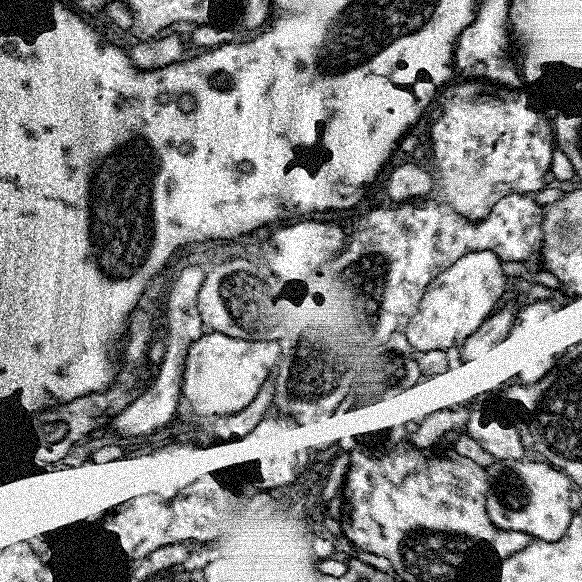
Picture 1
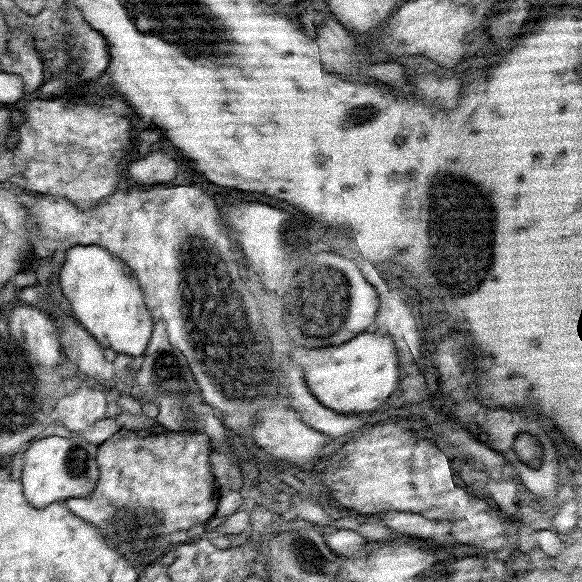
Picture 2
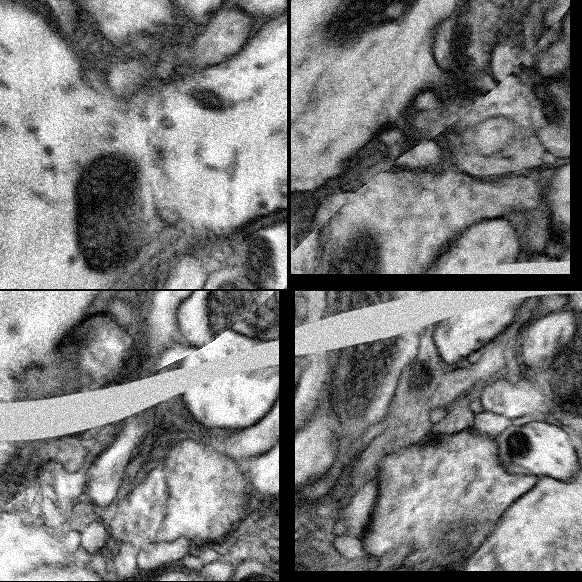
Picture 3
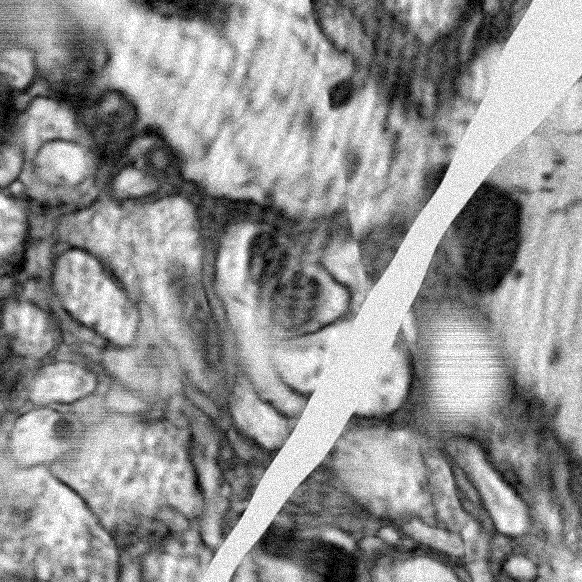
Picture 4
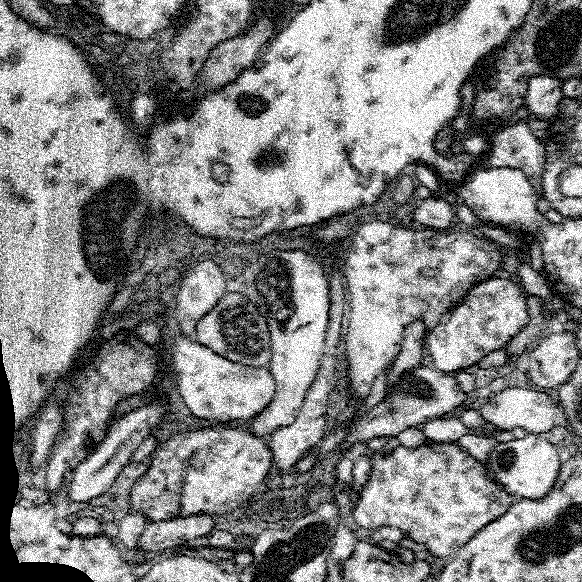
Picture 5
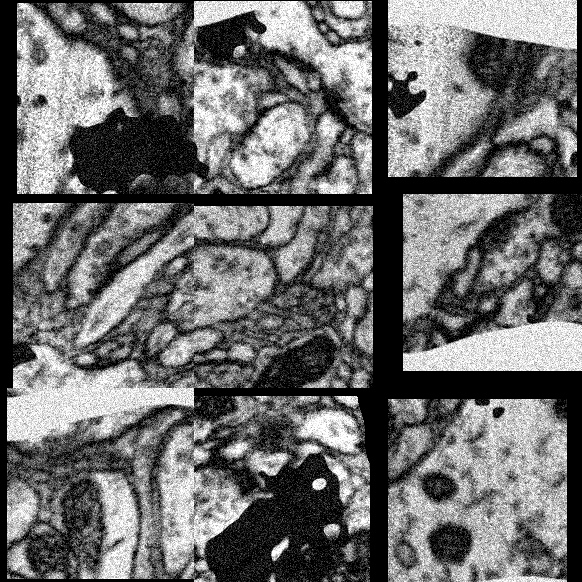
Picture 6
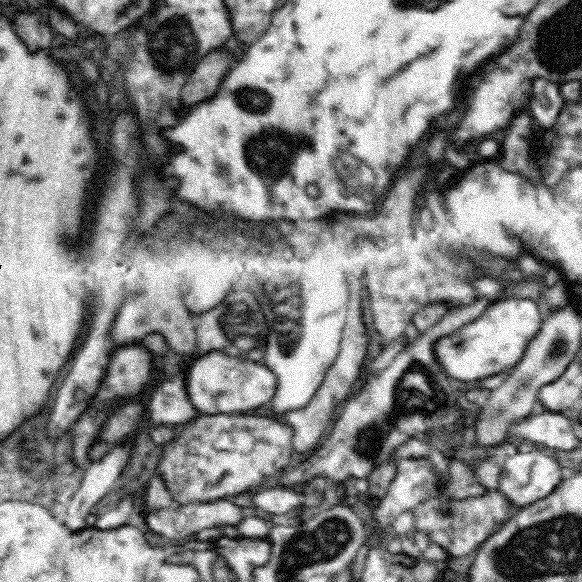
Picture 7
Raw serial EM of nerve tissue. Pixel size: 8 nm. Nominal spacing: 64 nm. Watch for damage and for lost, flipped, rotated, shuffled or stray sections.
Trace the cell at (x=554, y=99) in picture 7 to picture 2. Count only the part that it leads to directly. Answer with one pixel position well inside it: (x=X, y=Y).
(x=19, y=59)

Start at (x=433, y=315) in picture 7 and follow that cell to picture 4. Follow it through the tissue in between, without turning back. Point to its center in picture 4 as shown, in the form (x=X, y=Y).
(x=156, y=351)

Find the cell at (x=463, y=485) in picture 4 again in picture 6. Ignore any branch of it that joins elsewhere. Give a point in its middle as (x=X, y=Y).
(x=173, y=268)

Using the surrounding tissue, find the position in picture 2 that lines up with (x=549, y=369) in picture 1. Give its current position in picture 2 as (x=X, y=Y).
(x=29, y=345)

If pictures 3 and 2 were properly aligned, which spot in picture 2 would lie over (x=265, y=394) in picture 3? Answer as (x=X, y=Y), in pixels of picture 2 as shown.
(x=319, y=379)

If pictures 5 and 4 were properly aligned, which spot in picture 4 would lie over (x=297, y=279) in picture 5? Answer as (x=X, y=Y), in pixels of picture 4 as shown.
(x=244, y=256)

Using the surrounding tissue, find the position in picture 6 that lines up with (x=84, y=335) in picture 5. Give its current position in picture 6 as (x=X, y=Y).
(x=467, y=141)

